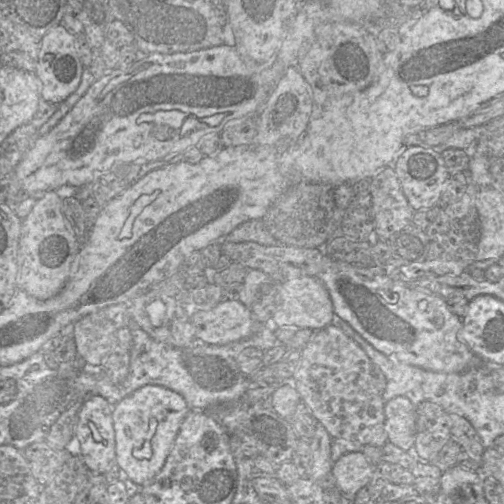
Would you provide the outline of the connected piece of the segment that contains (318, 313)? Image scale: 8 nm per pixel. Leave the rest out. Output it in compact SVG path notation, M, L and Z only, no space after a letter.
M300 277L281 282L280 304L271 325L321 330L333 323L332 300L316 277Z

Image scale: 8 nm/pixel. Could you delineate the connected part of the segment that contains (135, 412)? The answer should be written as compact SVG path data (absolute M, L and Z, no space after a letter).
M145 385L113 408L116 462L139 486L150 482L168 458L181 423L192 408L179 393L159 385Z

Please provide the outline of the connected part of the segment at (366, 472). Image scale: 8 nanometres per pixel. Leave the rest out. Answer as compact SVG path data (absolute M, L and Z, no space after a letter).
M360 451L342 455L331 470L331 479L338 491L352 496L373 481L375 475L375 467Z

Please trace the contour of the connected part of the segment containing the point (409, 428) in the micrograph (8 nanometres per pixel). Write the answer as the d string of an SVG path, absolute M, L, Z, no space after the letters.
M397 396L385 403L385 431L388 442L412 451L416 432L416 405L407 397Z

